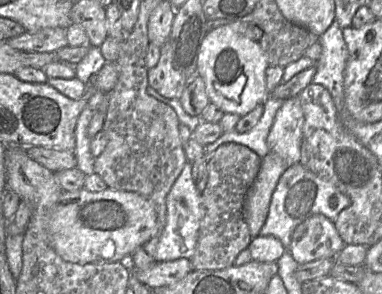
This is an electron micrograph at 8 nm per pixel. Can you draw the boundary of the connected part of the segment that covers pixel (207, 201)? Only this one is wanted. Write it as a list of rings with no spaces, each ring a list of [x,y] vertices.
[[[227,142],[207,154],[208,180],[201,194],[204,217],[200,224],[197,245],[189,259],[193,271],[222,270],[234,264],[238,254],[247,249],[252,240],[244,216],[247,193],[260,170],[262,158],[245,145]]]

